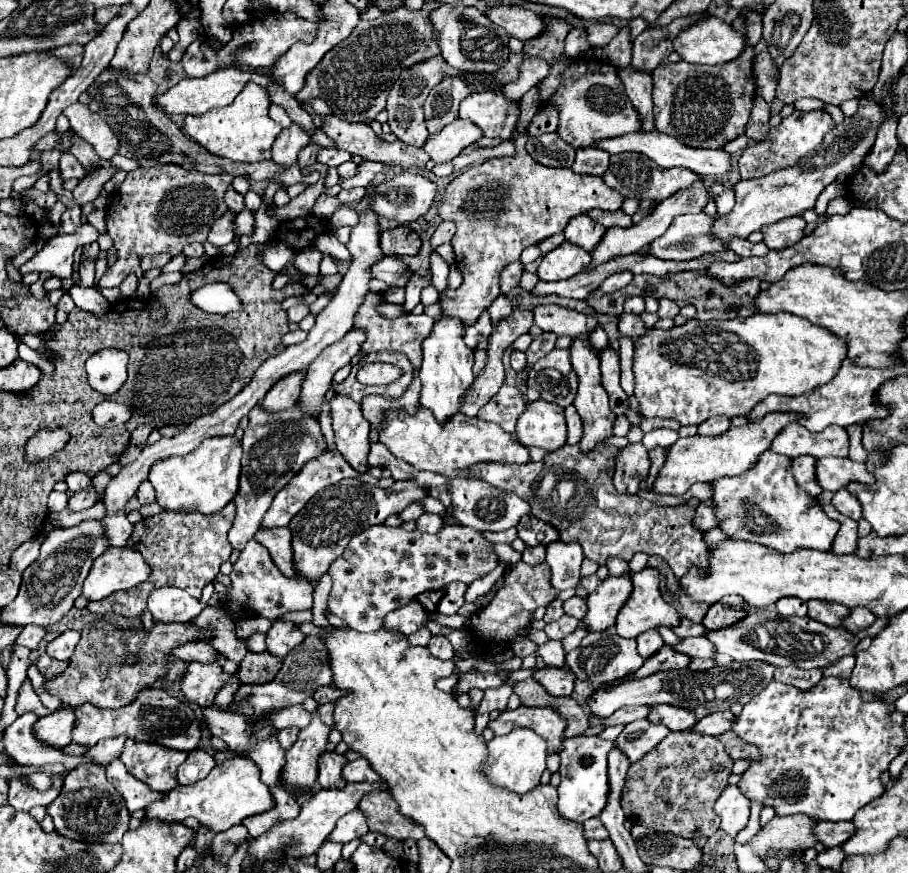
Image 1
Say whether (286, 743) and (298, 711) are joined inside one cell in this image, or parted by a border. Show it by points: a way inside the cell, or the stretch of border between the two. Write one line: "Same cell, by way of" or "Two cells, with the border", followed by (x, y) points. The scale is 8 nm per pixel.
Two cells, with the border (276, 732), (291, 727), (298, 727), (301, 729)

